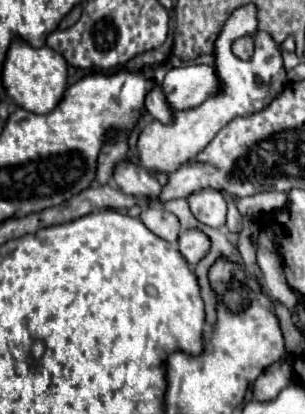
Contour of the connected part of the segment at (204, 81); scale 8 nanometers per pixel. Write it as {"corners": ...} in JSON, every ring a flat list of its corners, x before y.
{"corners":[[182,66,170,68,166,72,162,90,174,110,190,110,200,106,204,100,220,94,222,82,214,66]]}

